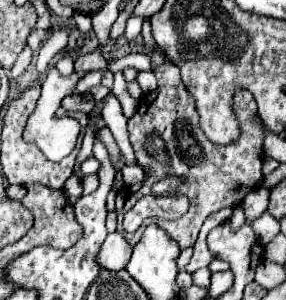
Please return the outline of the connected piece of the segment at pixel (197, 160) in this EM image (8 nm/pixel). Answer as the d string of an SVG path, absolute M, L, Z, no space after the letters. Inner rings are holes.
M166 61L154 67L154 75L158 79L158 89L140 99L138 113L128 121L128 133L140 167L158 165L158 179L184 177L184 187L180 191L190 199L190 211L176 221L158 219L156 225L162 227L168 233L168 237L178 243L180 249L186 249L196 243L198 231L208 215L220 211L222 207L238 205L246 197L246 193L256 189L256 185L260 183L260 181L240 181L240 179L262 179L264 127L262 123L253 121L254 118L259 117L253 95L248 90L238 90L234 95L234 113L240 125L240 139L225 147L214 145L212 141L206 139L204 131L200 129L196 103L192 101L192 95L188 95L182 83L180 69L174 63ZM152 135L164 139L168 151L168 163L154 161L148 155L146 139Z

